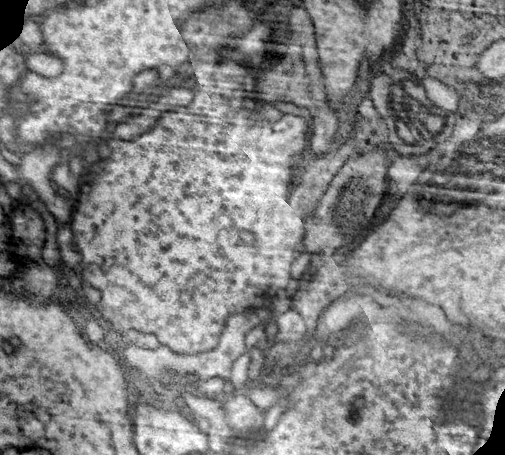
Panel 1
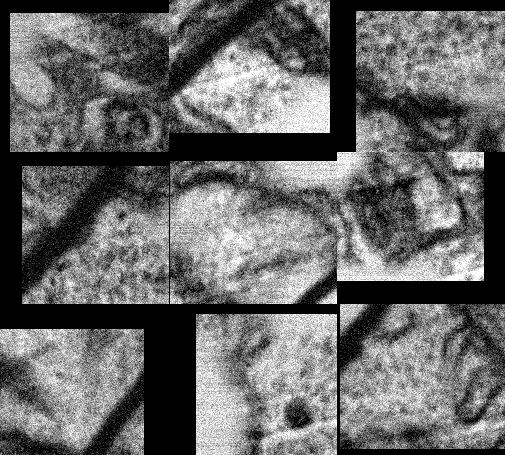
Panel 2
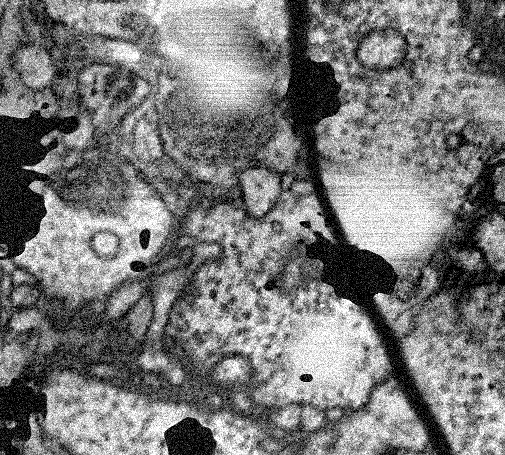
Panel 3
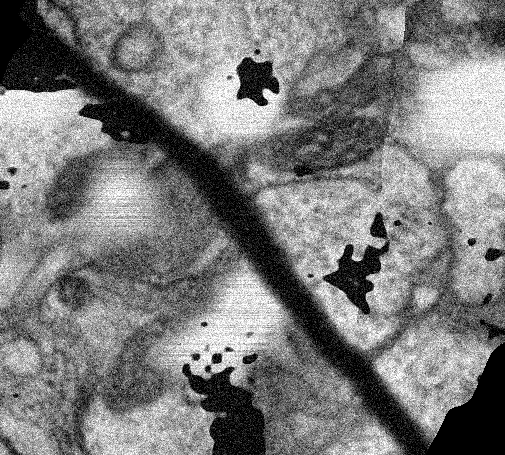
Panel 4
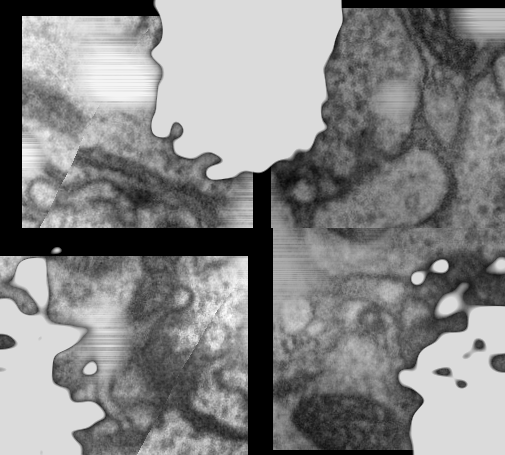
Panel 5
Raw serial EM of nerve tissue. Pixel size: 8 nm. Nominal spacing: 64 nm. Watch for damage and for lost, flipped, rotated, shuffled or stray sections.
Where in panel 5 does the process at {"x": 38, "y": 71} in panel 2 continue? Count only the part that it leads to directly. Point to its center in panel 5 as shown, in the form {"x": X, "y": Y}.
{"x": 296, "y": 313}

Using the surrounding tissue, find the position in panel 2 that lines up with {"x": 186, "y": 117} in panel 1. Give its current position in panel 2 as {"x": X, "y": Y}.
{"x": 308, "y": 8}

